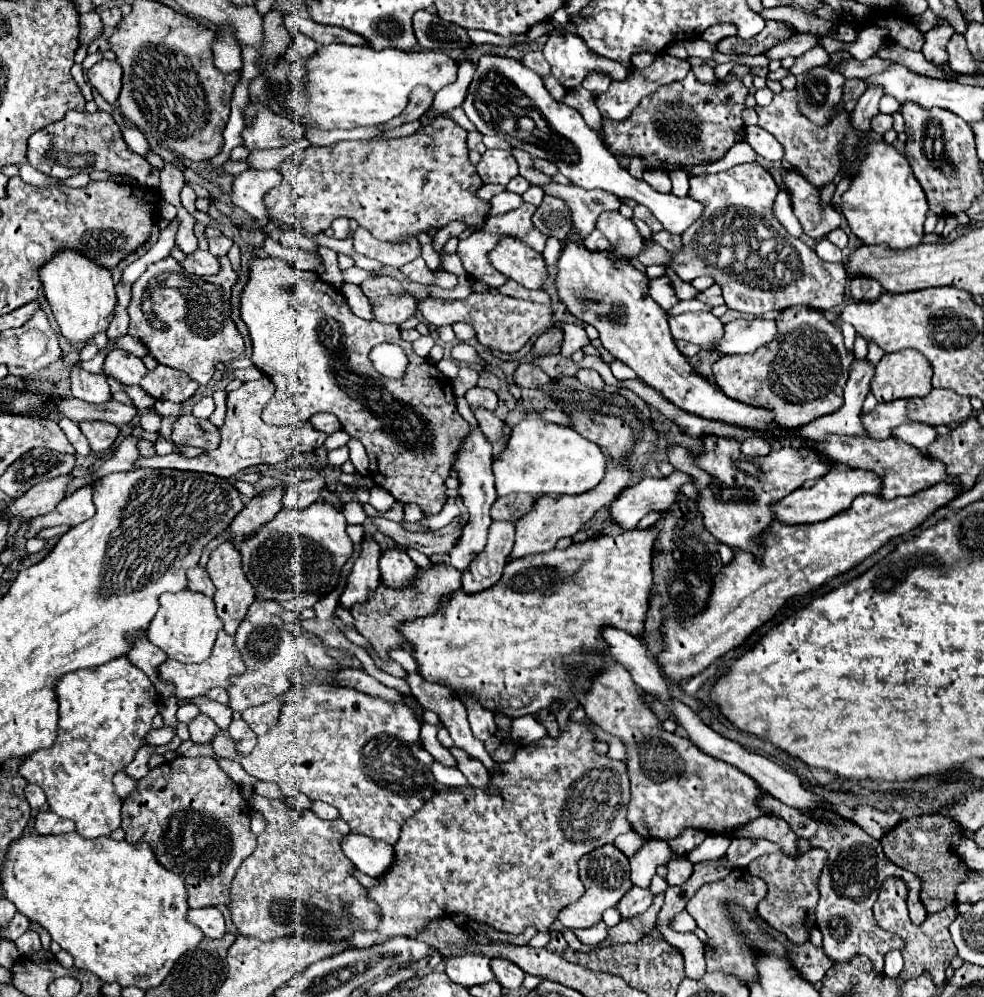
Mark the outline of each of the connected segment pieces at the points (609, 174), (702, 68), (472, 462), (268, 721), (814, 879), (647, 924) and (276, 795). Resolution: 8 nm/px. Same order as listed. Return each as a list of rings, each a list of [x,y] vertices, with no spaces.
[[[493,53],[481,55],[463,109],[481,135],[497,135],[513,147],[527,151],[531,157],[553,161],[573,185],[583,189],[611,191],[619,199],[627,197],[645,205],[669,233],[683,233],[703,213],[703,205],[691,197],[675,197],[673,193],[663,195],[649,187],[643,179],[635,179],[607,151],[599,135],[587,127],[581,113],[565,103],[555,101],[549,91],[545,91],[541,77],[517,59]]]
[[[707,63],[703,65],[697,65],[697,67],[691,67],[691,71],[695,73],[695,77],[703,83],[713,83],[715,81],[715,73],[713,73],[713,67],[709,67]]]
[[[471,429],[469,437],[465,439],[465,443],[461,445],[459,449],[459,455],[457,455],[457,461],[455,461],[455,469],[459,471],[459,495],[463,499],[463,503],[467,505],[469,509],[469,523],[463,527],[463,535],[459,537],[457,545],[443,553],[443,555],[431,555],[429,559],[433,563],[449,563],[451,567],[455,567],[457,571],[465,571],[471,561],[485,549],[487,545],[487,531],[489,531],[489,525],[491,525],[491,517],[489,517],[489,509],[493,505],[493,501],[499,497],[497,491],[495,491],[495,485],[493,485],[493,447],[491,443],[485,439],[485,435],[479,431],[479,429]]]
[[[279,695],[279,697],[275,697],[269,703],[263,703],[263,705],[245,709],[243,711],[243,719],[249,723],[249,727],[257,735],[267,733],[273,725],[277,725],[277,719],[279,719],[279,713],[281,713],[283,703],[285,703],[285,699],[283,699],[283,695]]]
[[[813,847],[797,859],[791,859],[783,853],[773,853],[773,855],[763,855],[761,859],[755,859],[747,867],[751,875],[761,877],[769,887],[769,893],[759,903],[757,911],[773,929],[777,929],[777,931],[783,929],[783,933],[793,943],[809,939],[809,933],[805,933],[805,913],[815,911],[815,905],[819,901],[819,877],[821,877],[821,871],[823,871],[827,859],[829,859],[829,853],[825,849]]]
[[[663,893],[657,895],[653,899],[653,905],[643,913],[643,915],[637,915],[633,919],[623,919],[617,927],[611,927],[609,929],[609,935],[605,941],[601,941],[597,947],[607,947],[607,945],[621,945],[621,943],[637,943],[639,939],[643,939],[653,927],[655,927],[655,921],[657,921],[657,913],[661,911],[663,907]]]
[[[267,781],[255,783],[255,791],[263,797],[269,797],[269,799],[285,799],[285,795],[281,795],[281,789],[273,783],[267,783]]]

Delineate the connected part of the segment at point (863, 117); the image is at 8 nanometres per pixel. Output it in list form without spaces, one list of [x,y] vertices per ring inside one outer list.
[[[869,87],[857,101],[857,107],[855,111],[851,113],[851,121],[853,121],[853,127],[861,129],[861,131],[867,131],[869,129],[869,121],[879,113],[877,105],[879,105],[879,99],[883,97],[883,91],[881,87]]]

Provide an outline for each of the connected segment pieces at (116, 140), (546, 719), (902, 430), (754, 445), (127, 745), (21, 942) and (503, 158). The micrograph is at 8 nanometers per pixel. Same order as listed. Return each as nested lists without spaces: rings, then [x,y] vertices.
[[[69,111],[65,115],[65,119],[51,123],[49,127],[43,127],[41,131],[35,131],[29,137],[29,149],[27,149],[27,161],[29,165],[33,165],[35,169],[39,169],[41,173],[47,173],[51,177],[57,179],[67,179],[73,177],[77,173],[93,173],[95,169],[99,171],[111,171],[111,173],[121,173],[121,175],[131,175],[137,179],[137,183],[141,187],[159,187],[159,169],[151,167],[141,155],[137,155],[135,151],[131,151],[127,147],[127,143],[121,137],[121,129],[115,123],[115,119],[105,113],[105,111],[95,111],[95,113],[87,113],[87,111]]]
[[[541,709],[541,711],[536,714],[535,718],[545,725],[545,728],[552,738],[559,736],[560,728],[552,712],[550,712],[548,709]]]
[[[903,423],[893,431],[893,437],[915,445],[917,449],[927,449],[933,443],[933,439],[937,439],[937,429],[929,423]]]
[[[747,439],[743,445],[741,445],[741,451],[745,453],[745,455],[767,455],[769,451],[771,451],[771,447],[769,447],[769,443],[767,441],[763,441],[763,439]]]
[[[119,657],[119,659],[113,659],[105,665],[99,665],[99,667],[93,667],[93,669],[79,669],[79,671],[73,671],[65,677],[59,679],[57,687],[55,687],[55,693],[57,693],[57,701],[59,701],[59,737],[57,741],[49,747],[49,749],[41,749],[41,751],[33,751],[29,755],[23,757],[23,763],[21,763],[21,777],[27,779],[27,783],[35,783],[39,785],[45,795],[47,795],[47,803],[49,803],[49,809],[53,813],[57,813],[59,817],[65,817],[65,819],[71,819],[75,821],[75,827],[77,827],[77,833],[85,839],[95,839],[95,837],[105,837],[105,835],[111,835],[115,829],[121,827],[121,807],[123,807],[123,801],[117,797],[115,789],[113,789],[113,777],[115,773],[119,771],[125,771],[125,767],[135,759],[137,751],[141,747],[147,745],[147,735],[149,731],[153,729],[153,717],[157,715],[157,703],[159,703],[159,695],[151,683],[151,679],[139,669],[135,667],[133,663],[129,663],[127,657]]]
[[[27,931],[25,935],[21,935],[17,941],[15,941],[17,949],[21,955],[25,953],[31,953],[31,951],[39,951],[41,949],[41,939],[39,939],[39,933],[37,931]]]
[[[487,149],[481,163],[477,165],[477,173],[483,183],[507,185],[519,173],[519,167],[511,153],[501,149]]]

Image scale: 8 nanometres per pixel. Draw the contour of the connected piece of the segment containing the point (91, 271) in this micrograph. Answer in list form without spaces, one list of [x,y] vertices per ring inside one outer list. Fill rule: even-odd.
[[[61,251],[45,267],[41,267],[39,277],[59,329],[71,345],[83,347],[85,343],[93,341],[95,335],[109,329],[117,307],[117,295],[111,273],[105,267],[93,263],[83,255],[77,255],[77,251]]]

